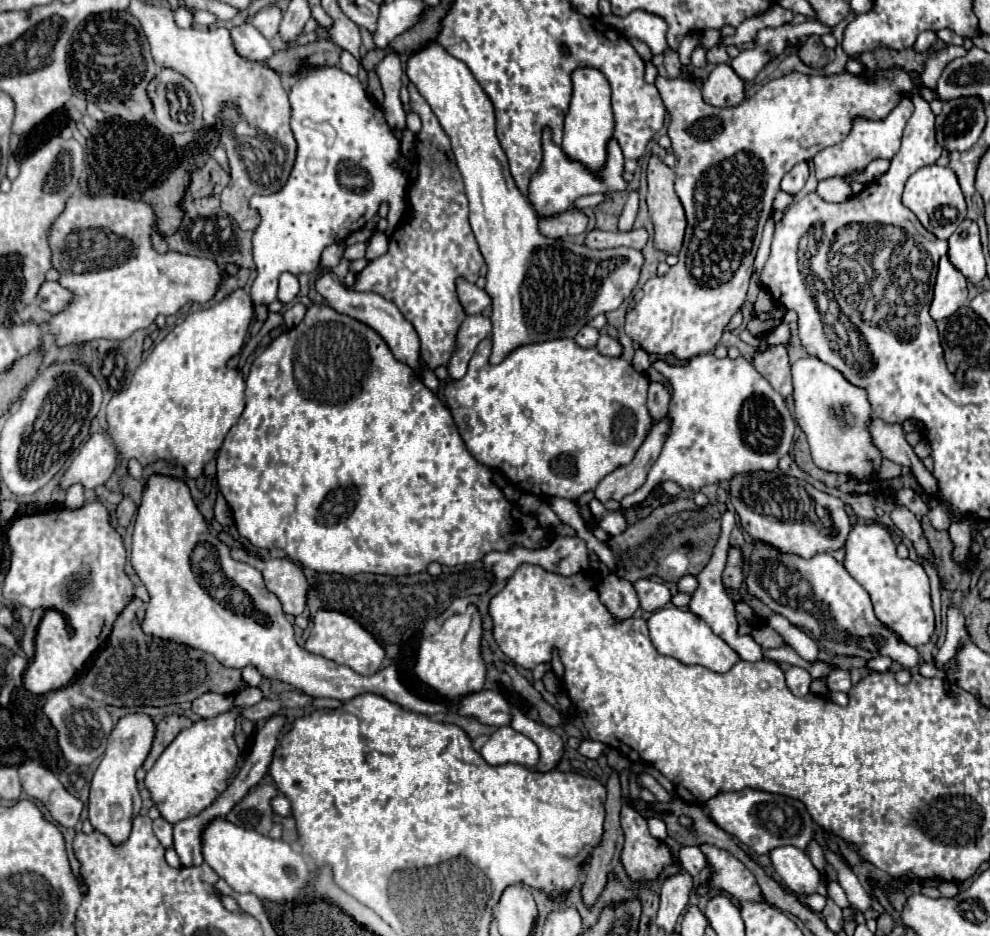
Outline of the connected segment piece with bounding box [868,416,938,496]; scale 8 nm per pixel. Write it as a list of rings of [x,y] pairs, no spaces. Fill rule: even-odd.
[[[872,416],[872,420],[868,420],[868,432],[872,436],[872,444],[880,450],[882,458],[898,462],[900,466],[910,466],[912,472],[916,474],[916,480],[920,482],[920,486],[928,494],[938,496],[938,482],[924,468],[922,460],[914,454],[912,446],[906,442],[902,424],[888,424],[888,422],[880,420],[878,416]]]

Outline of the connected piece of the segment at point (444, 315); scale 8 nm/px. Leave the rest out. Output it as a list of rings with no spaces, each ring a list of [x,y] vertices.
[[[408,84],[408,92],[410,108],[422,118],[422,130],[416,136],[418,178],[410,182],[408,190],[408,202],[414,218],[394,230],[390,236],[390,250],[384,256],[368,262],[368,266],[356,276],[354,290],[376,292],[394,302],[402,316],[414,326],[420,338],[422,358],[428,368],[434,370],[436,366],[448,364],[450,356],[454,354],[456,332],[466,318],[456,296],[456,278],[464,276],[466,280],[476,282],[484,259],[468,224],[464,182],[456,170],[448,136],[414,84]]]

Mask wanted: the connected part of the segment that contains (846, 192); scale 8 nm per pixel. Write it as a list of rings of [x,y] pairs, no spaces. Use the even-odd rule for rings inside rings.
[[[834,176],[834,178],[818,182],[818,194],[826,202],[844,202],[844,200],[848,200],[852,196],[852,188],[844,178]]]

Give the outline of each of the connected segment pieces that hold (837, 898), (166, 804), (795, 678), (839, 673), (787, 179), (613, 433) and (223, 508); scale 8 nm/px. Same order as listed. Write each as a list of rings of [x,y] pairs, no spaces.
[[[831,881],[827,885],[828,890],[828,897],[832,899],[841,909],[846,907],[850,907],[856,914],[859,913],[857,910],[848,900],[847,896],[842,890],[841,886],[838,884],[837,881]]]
[[[232,710],[216,718],[194,722],[174,738],[174,742],[160,754],[152,770],[146,772],[144,784],[150,792],[150,798],[160,810],[162,818],[170,824],[178,824],[200,814],[226,790],[228,778],[232,776],[240,754],[234,742],[236,716],[238,712]]]
[[[792,666],[792,668],[786,670],[786,684],[788,684],[790,692],[796,694],[796,696],[806,696],[808,694],[810,680],[812,680],[812,676],[804,668]]]
[[[832,670],[826,678],[826,684],[830,692],[848,692],[852,688],[850,674],[846,670]]]
[[[806,162],[796,164],[796,166],[784,176],[784,180],[780,182],[780,188],[782,188],[784,192],[788,192],[788,194],[794,196],[794,194],[798,194],[798,192],[802,190],[806,178],[808,178],[808,164],[806,164]]]
[[[486,338],[482,340],[470,362],[468,362],[468,372],[464,378],[460,380],[448,380],[446,382],[446,388],[444,388],[444,398],[446,398],[446,404],[454,416],[454,422],[458,426],[458,432],[462,436],[462,440],[468,444],[468,450],[470,454],[490,466],[492,470],[500,470],[502,474],[506,474],[514,486],[518,486],[522,492],[532,492],[534,496],[538,498],[568,498],[568,500],[576,500],[580,498],[584,492],[588,490],[594,490],[596,484],[608,476],[610,472],[614,472],[616,468],[628,464],[636,450],[640,448],[640,444],[646,440],[646,434],[648,434],[648,428],[650,428],[650,414],[648,414],[648,408],[646,408],[646,392],[648,392],[648,378],[640,372],[636,372],[632,368],[632,364],[628,364],[626,360],[622,358],[608,358],[608,356],[602,356],[596,348],[580,348],[572,338],[560,338],[560,340],[548,340],[548,342],[538,342],[538,344],[522,344],[518,348],[514,348],[500,364],[490,364],[488,358],[490,358],[490,352],[492,352],[492,340]]]
[[[216,484],[216,502],[214,502],[214,518],[222,524],[222,526],[228,526],[230,522],[232,522],[232,512],[230,512],[230,508],[228,508],[228,504],[226,504],[226,500],[224,500],[224,496],[222,496],[222,492],[220,492],[220,488],[218,488],[218,484]]]

